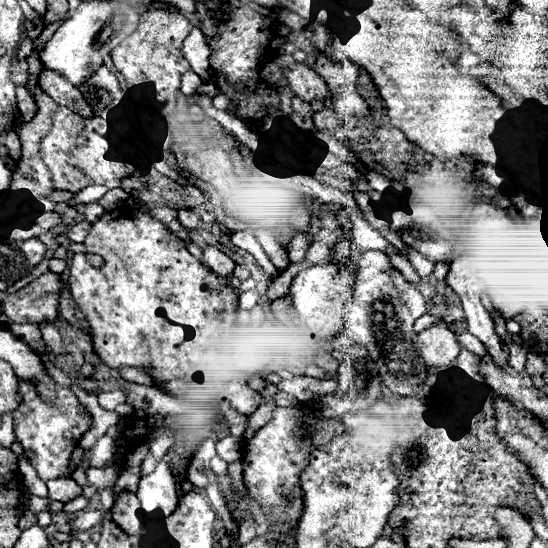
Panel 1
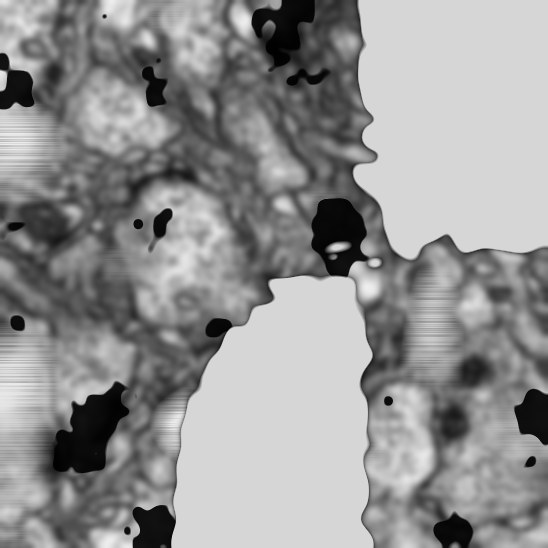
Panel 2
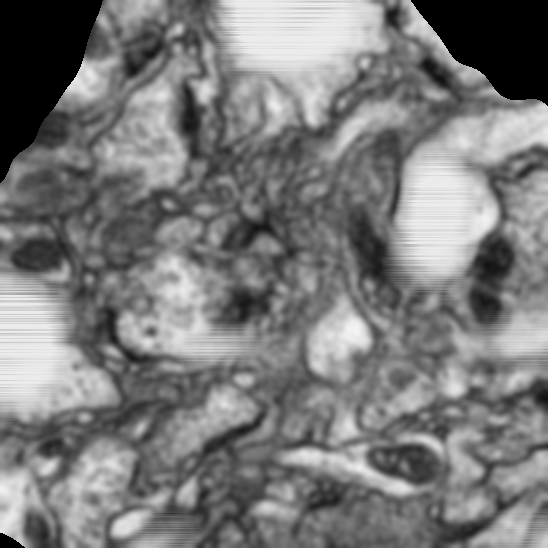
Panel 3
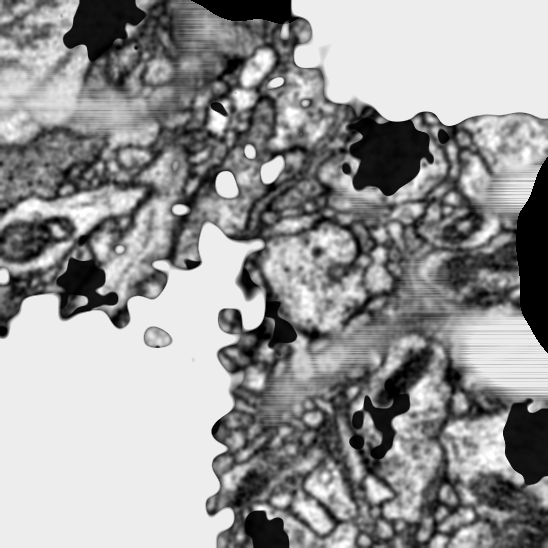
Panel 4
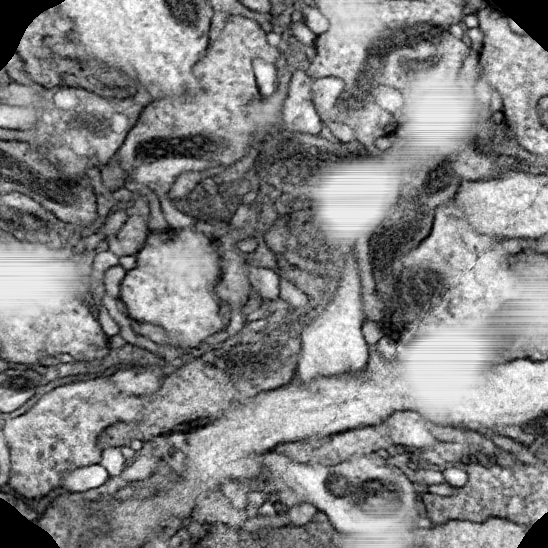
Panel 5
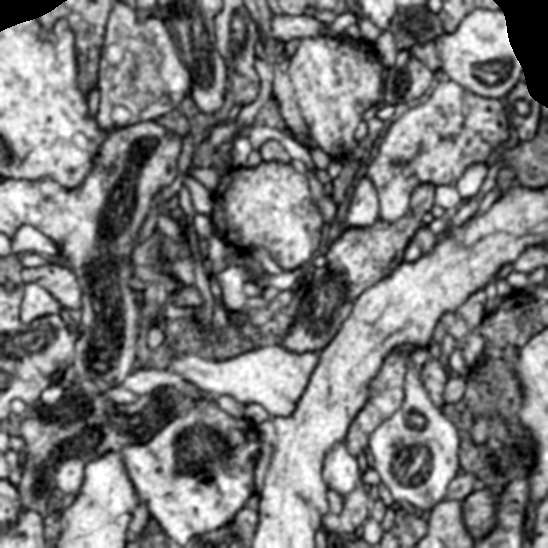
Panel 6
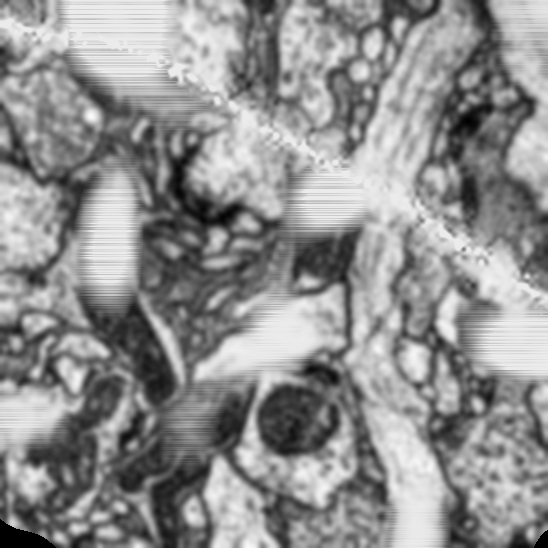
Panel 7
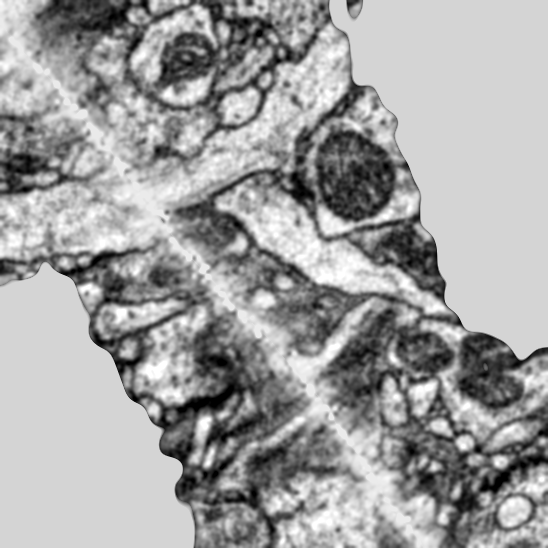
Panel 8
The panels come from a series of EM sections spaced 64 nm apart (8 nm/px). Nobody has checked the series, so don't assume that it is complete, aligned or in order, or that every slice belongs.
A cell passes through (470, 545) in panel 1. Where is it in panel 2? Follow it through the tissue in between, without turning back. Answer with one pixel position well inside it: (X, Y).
(525, 521)

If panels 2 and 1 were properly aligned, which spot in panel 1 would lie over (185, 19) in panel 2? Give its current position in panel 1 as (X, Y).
(140, 55)

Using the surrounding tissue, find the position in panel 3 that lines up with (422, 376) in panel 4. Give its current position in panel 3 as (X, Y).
(110, 174)

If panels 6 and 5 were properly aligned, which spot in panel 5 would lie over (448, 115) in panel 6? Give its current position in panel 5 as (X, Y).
(33, 438)

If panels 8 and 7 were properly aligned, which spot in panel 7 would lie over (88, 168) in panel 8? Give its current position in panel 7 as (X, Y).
(434, 175)

